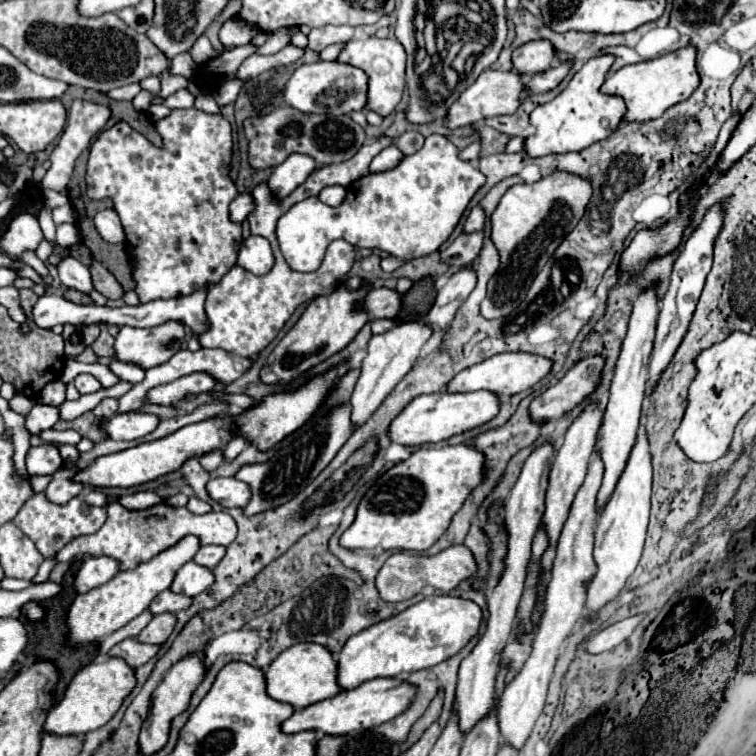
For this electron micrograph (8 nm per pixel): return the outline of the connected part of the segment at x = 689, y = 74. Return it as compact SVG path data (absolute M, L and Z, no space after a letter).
M687 46L687 48L679 48L675 52L669 52L665 56L647 60L647 62L625 66L607 76L601 92L623 96L623 100L627 104L625 120L629 120L629 122L645 122L651 118L659 118L667 108L689 98L701 84L701 76L697 72L695 60L697 60L697 48Z

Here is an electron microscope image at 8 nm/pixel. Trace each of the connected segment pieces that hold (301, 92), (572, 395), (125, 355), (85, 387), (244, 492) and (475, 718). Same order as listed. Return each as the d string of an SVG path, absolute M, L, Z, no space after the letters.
M319 60L313 64L303 64L293 72L283 90L283 98L287 106L293 106L301 112L343 116L365 108L367 88L369 88L369 78L363 70L357 70L357 66L349 66L345 62L335 62L335 60L331 62Z
M601 354L579 360L555 386L545 390L531 402L531 418L543 422L555 420L581 404L599 386L603 366L605 358Z
M165 322L155 328L123 326L115 336L115 358L149 370L177 354L183 338L185 330L181 322Z
M79 374L73 384L75 384L75 388L77 388L81 394L91 394L91 392L101 390L101 382L99 382L95 376L91 376L91 374Z
M211 478L207 484L209 496L225 508L247 506L249 504L249 486L237 478Z
M543 444L537 450L531 452L531 456L525 460L519 480L515 482L509 498L505 500L503 514L505 514L505 534L509 534L509 546L505 552L505 570L501 572L501 578L497 580L497 586L493 590L487 590L487 608L489 608L489 622L487 630L473 648L473 652L461 660L459 674L457 674L457 688L455 688L455 702L453 702L453 714L457 716L459 730L463 734L469 734L489 710L493 710L493 702L497 700L495 694L495 678L499 670L499 654L503 646L509 640L509 634L515 626L517 618L517 602L521 600L523 588L525 588L525 574L529 568L529 546L533 544L533 534L539 530L539 522L545 510L545 488L547 488L547 476L549 476L549 460L553 458L555 448L551 444Z

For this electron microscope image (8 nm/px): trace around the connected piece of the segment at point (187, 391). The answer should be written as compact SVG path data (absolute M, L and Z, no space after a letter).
M193 372L193 374L189 374L189 378L179 378L177 382L151 388L147 392L147 398L153 404L173 404L187 396L209 392L211 388L215 388L215 384L217 382L213 382L213 378L209 378L209 374Z

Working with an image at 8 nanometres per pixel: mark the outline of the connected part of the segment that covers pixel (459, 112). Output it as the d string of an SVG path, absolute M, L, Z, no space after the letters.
M485 70L461 96L459 100L451 106L449 116L445 120L447 128L459 128L459 126L469 126L475 122L481 122L491 116L503 116L503 114L513 114L525 94L525 86L521 86L521 74L515 70L509 72L499 72L499 70Z

